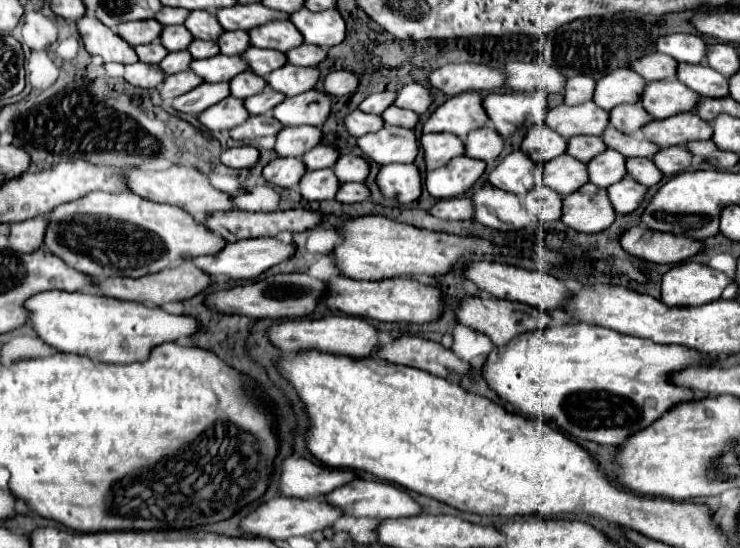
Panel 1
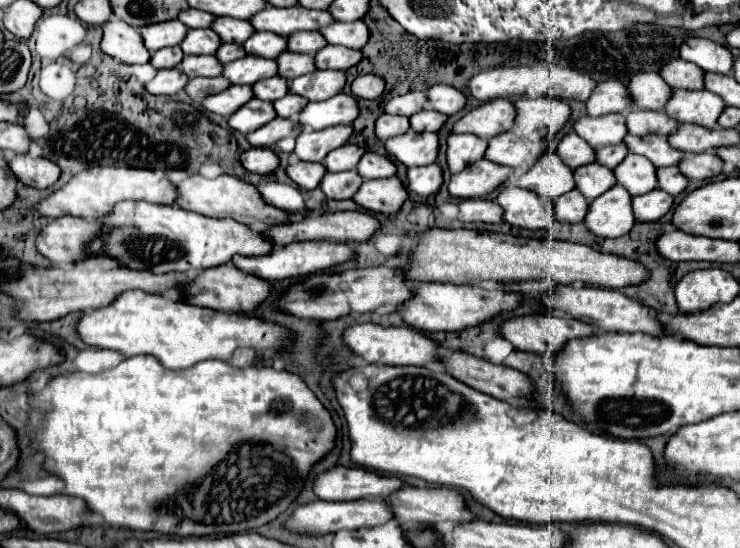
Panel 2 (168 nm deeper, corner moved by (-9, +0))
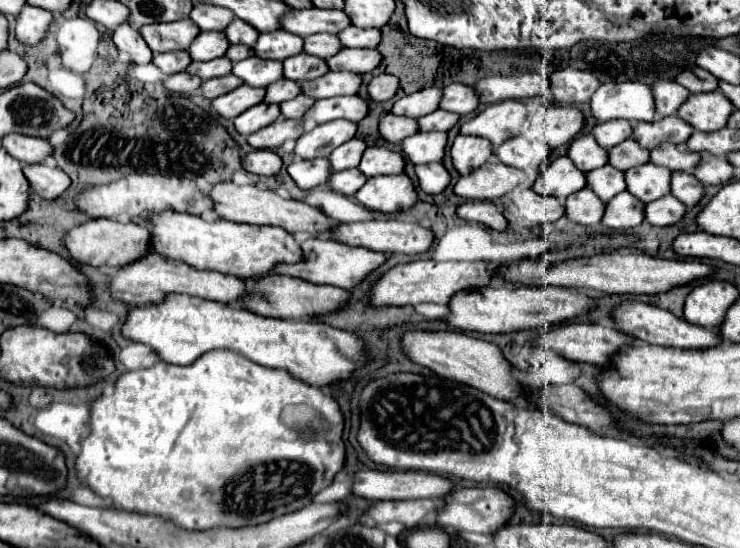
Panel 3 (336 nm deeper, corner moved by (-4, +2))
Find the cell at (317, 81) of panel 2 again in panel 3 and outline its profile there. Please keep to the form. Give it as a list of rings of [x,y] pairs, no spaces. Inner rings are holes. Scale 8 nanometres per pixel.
[[[327,72],[315,80],[301,82],[301,92],[319,100],[319,98],[333,98],[355,94],[361,84],[361,76],[353,72]]]

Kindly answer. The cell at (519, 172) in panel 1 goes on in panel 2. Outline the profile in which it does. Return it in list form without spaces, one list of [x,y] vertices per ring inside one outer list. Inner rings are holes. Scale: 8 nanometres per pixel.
[[[556,152],[544,154],[522,178],[516,180],[516,186],[538,192],[550,200],[558,200],[562,194],[576,188],[574,170],[568,168]]]

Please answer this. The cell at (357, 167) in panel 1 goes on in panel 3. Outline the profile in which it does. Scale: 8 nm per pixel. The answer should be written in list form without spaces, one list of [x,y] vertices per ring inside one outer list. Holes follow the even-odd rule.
[[[367,148],[359,170],[371,178],[371,176],[379,176],[379,174],[401,174],[403,172],[403,156],[397,152],[391,152],[387,148]]]

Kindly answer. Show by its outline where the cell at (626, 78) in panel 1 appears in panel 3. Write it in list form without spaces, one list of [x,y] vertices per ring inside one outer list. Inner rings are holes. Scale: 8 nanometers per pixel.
[[[657,80],[651,86],[653,98],[655,98],[655,110],[659,116],[671,116],[675,110],[683,104],[683,100],[689,96],[689,90],[679,86],[673,80]]]

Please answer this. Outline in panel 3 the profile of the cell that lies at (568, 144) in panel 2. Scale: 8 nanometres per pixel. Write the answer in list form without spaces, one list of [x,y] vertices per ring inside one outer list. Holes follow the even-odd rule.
[[[579,134],[569,150],[567,150],[567,158],[583,172],[587,170],[595,170],[607,164],[607,150],[603,150],[601,146],[597,146],[595,138],[591,138],[591,134]]]

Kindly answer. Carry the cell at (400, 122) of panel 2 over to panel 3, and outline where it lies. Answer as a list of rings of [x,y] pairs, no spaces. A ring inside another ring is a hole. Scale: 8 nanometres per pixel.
[[[385,114],[379,122],[379,132],[387,142],[401,142],[403,138],[415,134],[417,128],[417,120],[407,118],[407,116],[393,116],[393,114]]]

